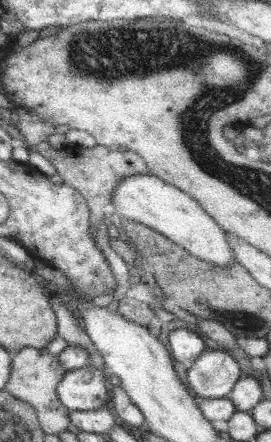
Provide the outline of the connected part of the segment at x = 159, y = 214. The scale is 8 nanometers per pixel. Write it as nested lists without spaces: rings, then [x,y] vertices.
[[[142,174],[127,177],[115,191],[113,201],[123,220],[146,224],[207,262],[227,266],[236,261],[226,231],[211,213],[191,193],[169,184],[160,176]]]

